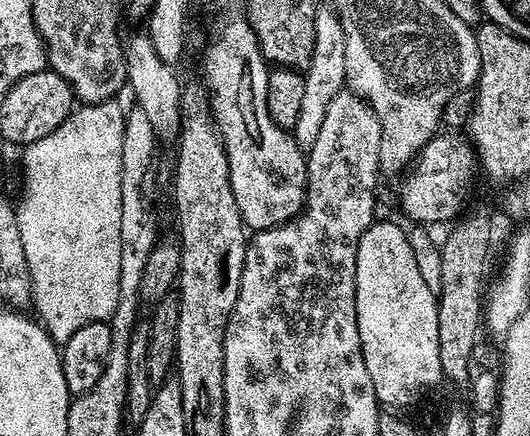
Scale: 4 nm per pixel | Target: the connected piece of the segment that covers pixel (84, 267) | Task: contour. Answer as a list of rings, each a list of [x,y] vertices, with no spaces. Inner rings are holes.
[[[109,101],[106,103],[93,103],[91,105],[81,106],[81,111],[80,108],[73,110],[66,122],[58,129],[54,129],[54,133],[42,137],[37,143],[29,143],[23,148],[24,171],[28,174],[28,192],[24,195],[24,204],[19,204],[16,220],[18,221],[18,229],[22,233],[22,249],[26,253],[26,265],[32,278],[32,300],[34,302],[34,308],[36,307],[37,311],[35,314],[38,316],[39,322],[42,324],[45,332],[52,339],[53,344],[56,345],[62,345],[66,341],[70,341],[70,337],[74,337],[74,333],[78,333],[78,329],[82,329],[82,325],[102,323],[111,320],[112,314],[118,309],[118,283],[119,278],[122,277],[122,161],[120,158],[122,157],[122,137],[124,136],[124,117],[126,114],[125,108],[120,108],[118,104],[119,102]]]

